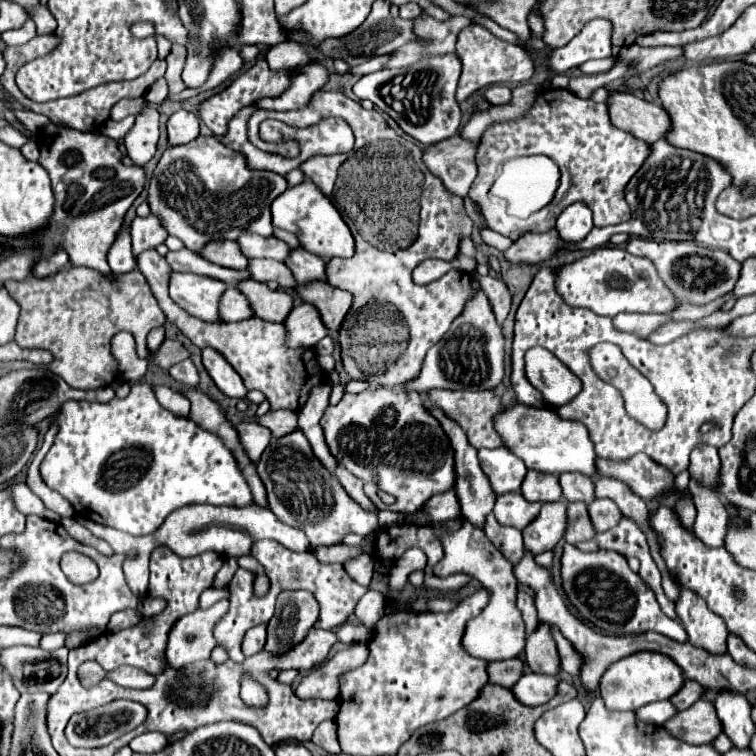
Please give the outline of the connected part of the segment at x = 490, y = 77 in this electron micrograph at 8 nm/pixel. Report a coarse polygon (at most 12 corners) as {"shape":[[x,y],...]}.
{"shape":[[469,24],[457,36],[457,102],[535,72],[517,44]]}

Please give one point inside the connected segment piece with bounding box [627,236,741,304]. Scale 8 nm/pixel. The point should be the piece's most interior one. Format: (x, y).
(696, 274)

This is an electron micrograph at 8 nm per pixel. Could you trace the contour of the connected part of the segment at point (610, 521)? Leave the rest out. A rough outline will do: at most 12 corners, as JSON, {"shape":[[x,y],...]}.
{"shape":[[609,498],[589,504],[589,516],[597,532],[617,526],[623,518]]}

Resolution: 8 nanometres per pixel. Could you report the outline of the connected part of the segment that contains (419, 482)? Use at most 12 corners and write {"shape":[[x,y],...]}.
{"shape":[[345,392],[321,418],[379,510],[455,484],[419,392]]}

